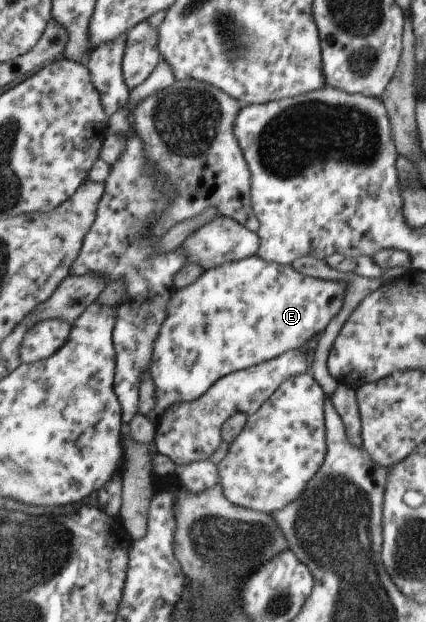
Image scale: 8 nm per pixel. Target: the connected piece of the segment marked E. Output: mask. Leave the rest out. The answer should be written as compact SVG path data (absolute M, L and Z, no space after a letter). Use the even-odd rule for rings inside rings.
M256 255L244 260L236 262L224 263L217 266L212 270L205 270L201 272L200 276L187 287L175 289L169 298L166 305L166 320L162 323L157 337L154 339L153 353L151 363L149 366L149 373L153 380L156 391L153 395L153 399L157 399L157 405L150 409L150 412L146 415L153 423L155 427L159 421L159 415L174 404L180 404L181 402L192 402L199 399L219 378L228 376L230 373L241 371L242 369L257 366L260 363L265 363L287 350L299 350L305 345L312 344L318 335L320 335L324 329L329 325L329 322L336 317L343 307L346 294L346 281L345 280L322 280L321 278L312 278L304 276L294 269L293 266L282 266L275 262L266 262Z

